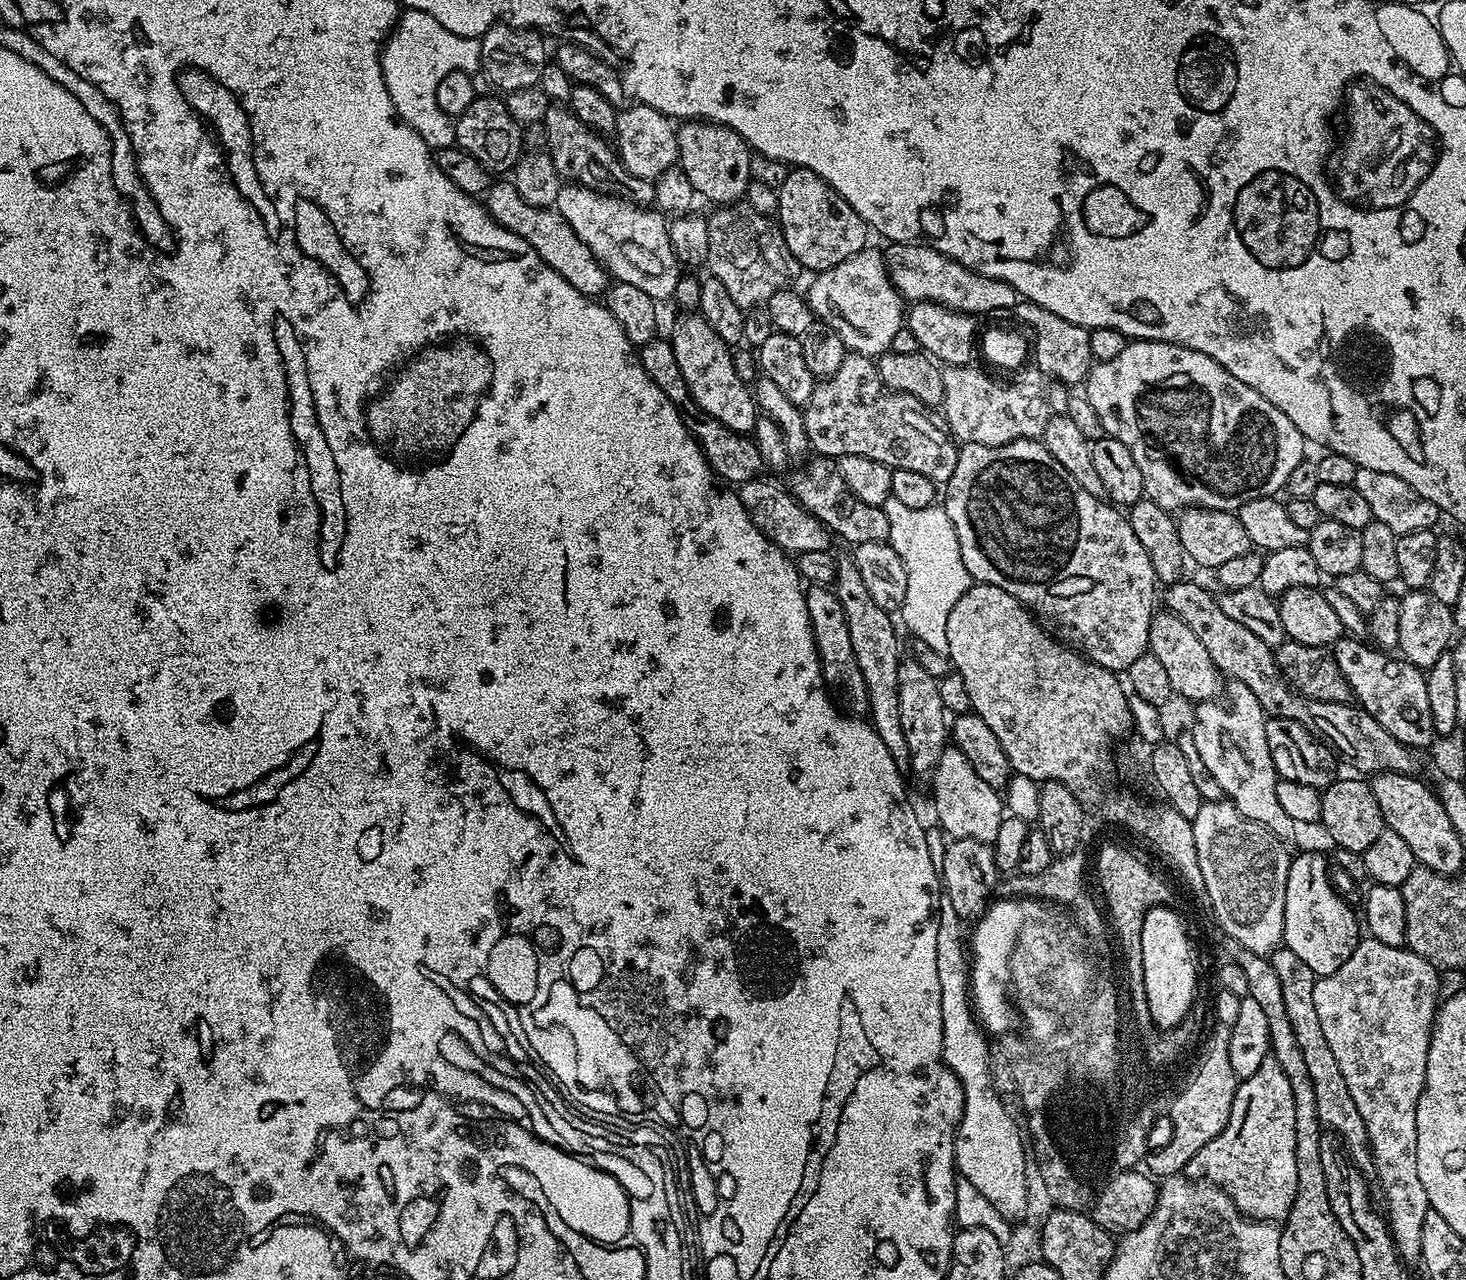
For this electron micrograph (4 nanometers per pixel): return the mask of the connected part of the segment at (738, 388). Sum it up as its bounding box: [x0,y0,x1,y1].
[670,314,758,433]

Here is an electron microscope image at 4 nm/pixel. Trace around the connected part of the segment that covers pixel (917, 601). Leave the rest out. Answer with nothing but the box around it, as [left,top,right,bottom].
[882,496,974,653]

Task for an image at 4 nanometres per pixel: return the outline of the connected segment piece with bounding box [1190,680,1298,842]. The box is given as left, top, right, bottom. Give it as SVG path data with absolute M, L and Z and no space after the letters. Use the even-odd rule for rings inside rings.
M1231 681L1226 688L1227 694L1228 708L1219 708L1216 702L1195 705L1196 717L1190 734L1194 738L1194 746L1198 746L1198 758L1206 762L1206 770L1214 774L1218 786L1222 786L1225 797L1240 815L1258 822L1280 840L1291 842L1298 825L1290 814L1286 814L1286 810L1282 810L1282 806L1278 806L1278 777L1266 742L1266 714L1258 698L1254 698L1242 682Z

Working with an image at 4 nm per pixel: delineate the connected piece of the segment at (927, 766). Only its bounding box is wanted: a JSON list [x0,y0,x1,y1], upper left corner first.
[898,658,950,777]

